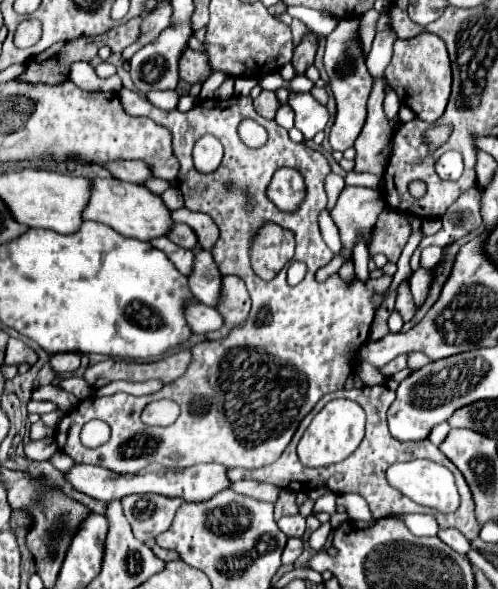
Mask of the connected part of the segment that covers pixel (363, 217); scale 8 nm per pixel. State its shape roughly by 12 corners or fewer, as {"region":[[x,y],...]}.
{"region":[[344,187],[330,213],[342,245],[368,247],[386,205],[380,191]]}

